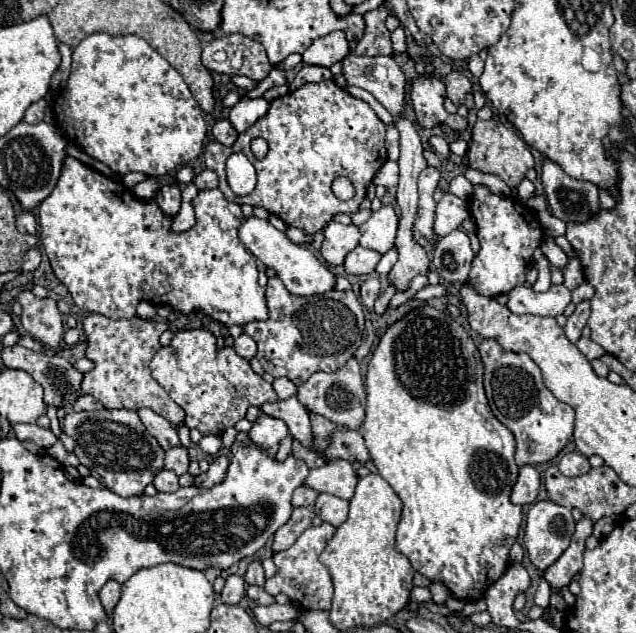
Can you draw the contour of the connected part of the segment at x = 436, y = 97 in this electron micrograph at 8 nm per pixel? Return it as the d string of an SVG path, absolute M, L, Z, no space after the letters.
M416 78L410 96L412 96L416 118L422 126L432 128L436 124L448 124L458 132L464 132L468 128L466 118L458 114L448 114L444 110L444 98L446 98L444 82L436 78Z

